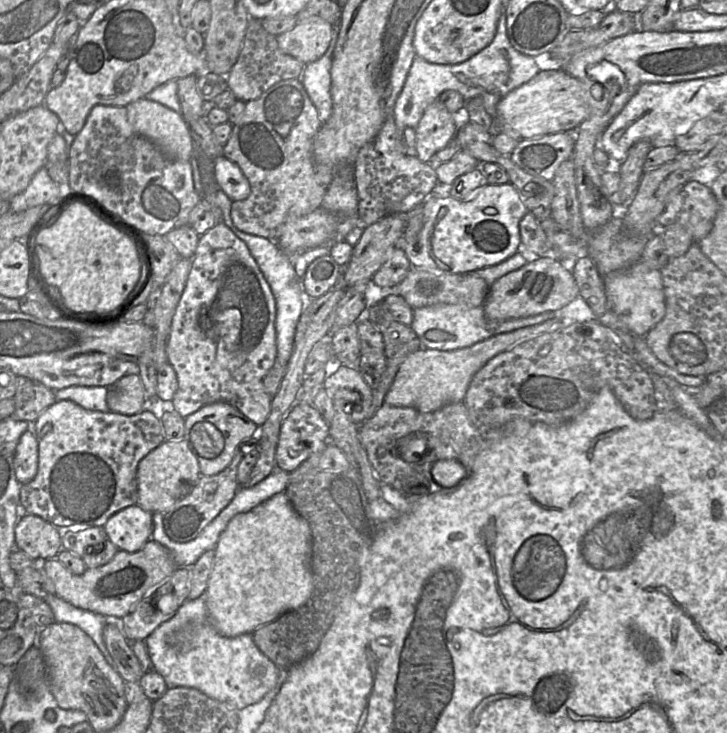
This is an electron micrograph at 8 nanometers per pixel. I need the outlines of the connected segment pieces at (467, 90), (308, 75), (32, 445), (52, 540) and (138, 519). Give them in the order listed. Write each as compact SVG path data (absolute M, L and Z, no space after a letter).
M503 8L492 42L467 61L455 65L442 65L415 57L392 110L395 125L398 129L415 129L425 109L447 90L458 92L466 102L480 98L486 112L495 120L497 104L503 97L529 82L540 70L552 69L553 65L556 63L551 62L551 57L548 61L547 54L531 57L519 53L512 47L507 36L506 14Z
M331 39L327 51L316 61L306 64L300 77L321 123L326 122L332 113L330 69L336 41Z
M30 426L20 437L13 463L16 478L21 485L30 482L36 476L38 470L38 443L33 433L33 426Z
M25 514L15 525L15 549L23 551L35 562L56 558L62 549L62 538L59 531L50 522L34 514Z
M138 504L122 509L104 525L107 538L119 550L129 553L141 550L153 532L152 515Z

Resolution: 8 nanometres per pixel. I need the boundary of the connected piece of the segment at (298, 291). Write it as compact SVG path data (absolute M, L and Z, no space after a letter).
M219 187L217 190L216 204L223 212L223 223L248 247L252 257L256 261L259 269L270 286L272 294L276 302L276 345L277 356L273 368L284 368L286 370L287 363L290 359L296 326L301 313L306 305L307 298L304 297L304 291L301 287L301 279L296 276L293 260L295 257L286 254L276 243L276 241L268 240L252 234L242 232L235 227L231 218L232 200Z

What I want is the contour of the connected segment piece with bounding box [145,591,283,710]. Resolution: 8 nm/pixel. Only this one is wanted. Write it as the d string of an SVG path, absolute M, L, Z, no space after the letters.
M206 591L196 599L187 599L173 617L146 638L145 643L152 670L164 678L168 688L194 688L238 710L255 704L280 679L283 681L283 672L259 650L251 633L227 637L209 623Z

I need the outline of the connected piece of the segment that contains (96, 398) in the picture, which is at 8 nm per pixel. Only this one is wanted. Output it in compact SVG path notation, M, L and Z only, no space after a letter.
M69 386L53 391L56 400L70 400L91 411L110 412L106 401L108 389L106 386Z

